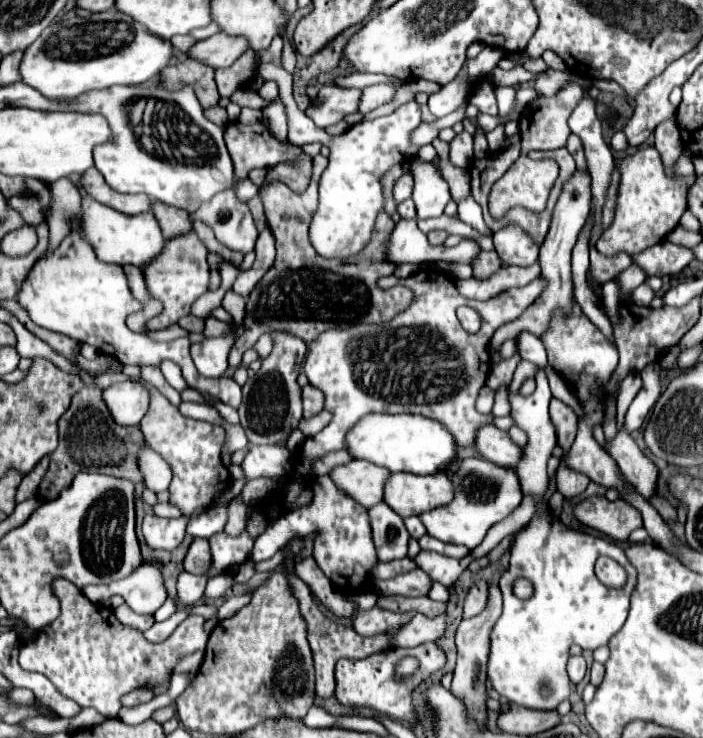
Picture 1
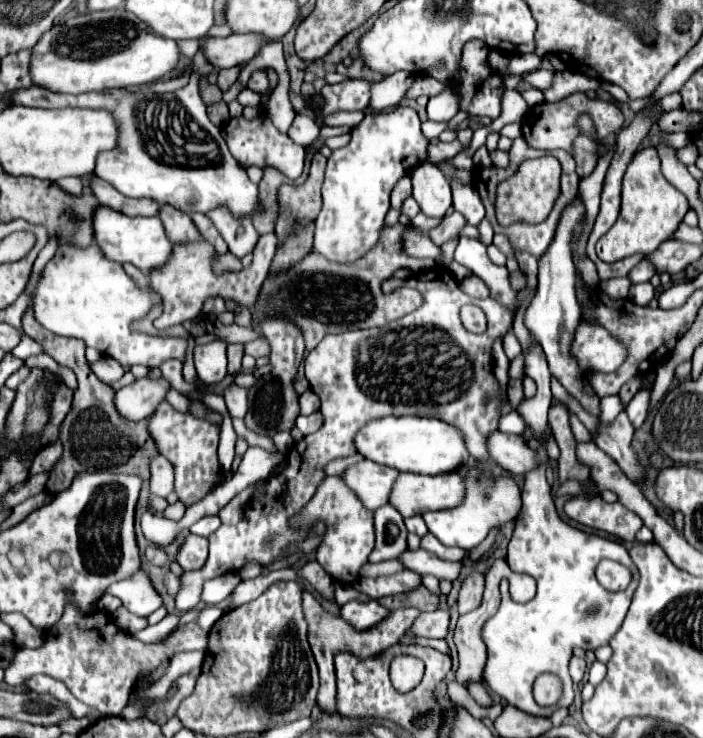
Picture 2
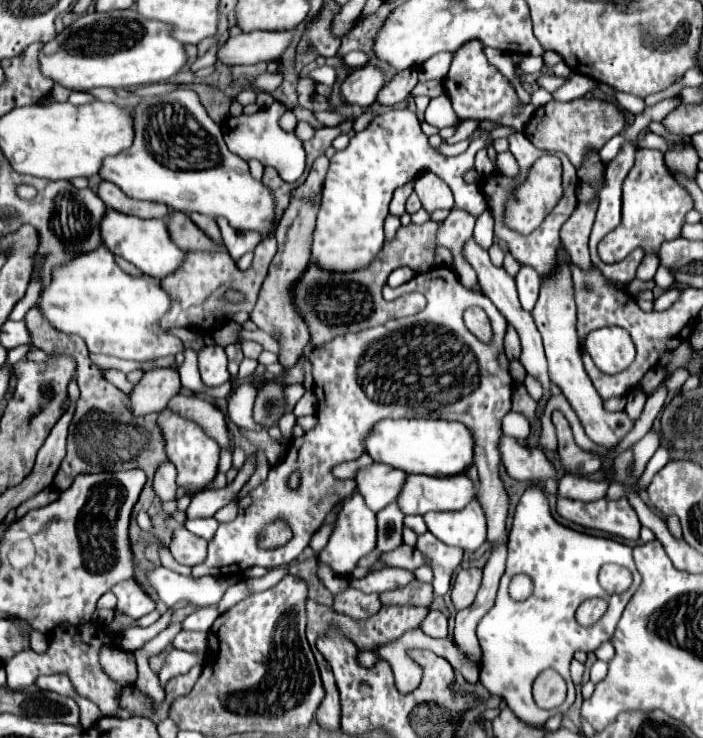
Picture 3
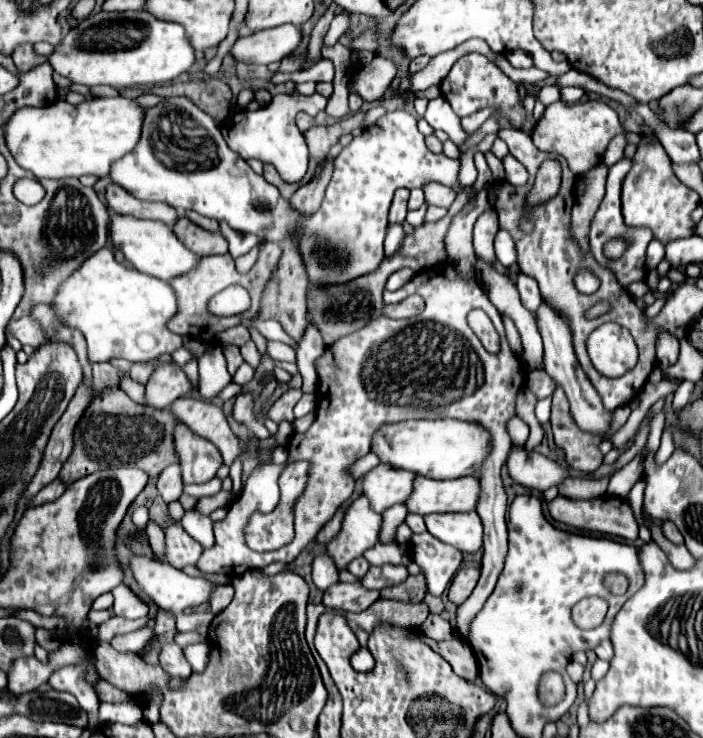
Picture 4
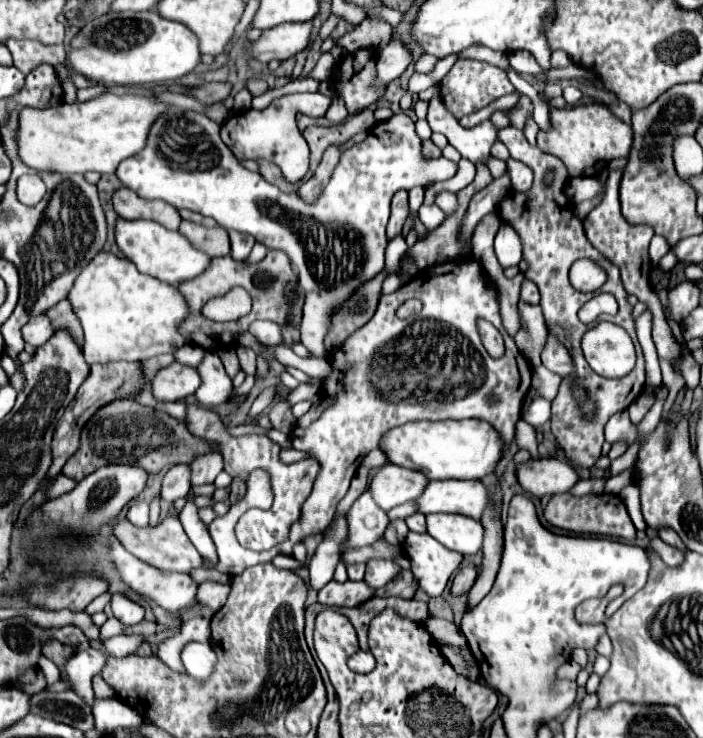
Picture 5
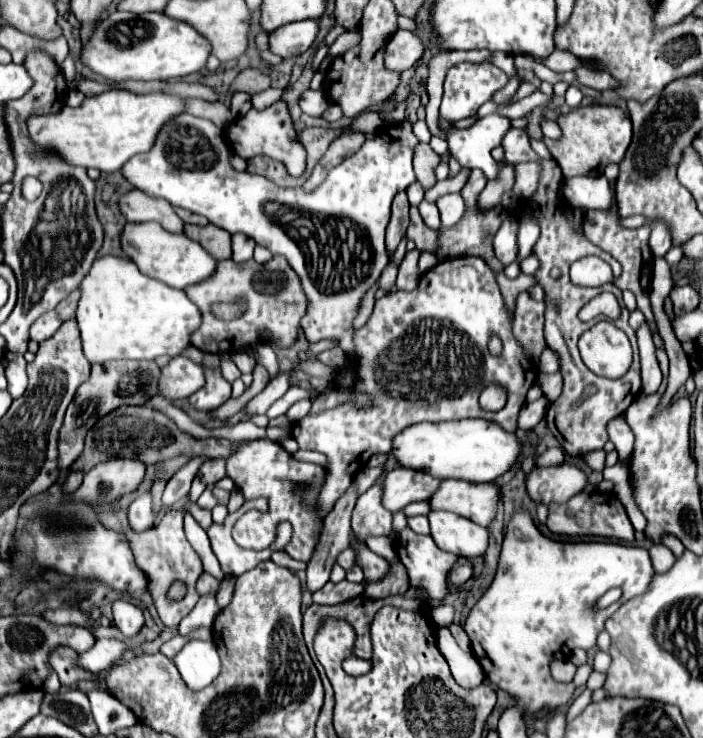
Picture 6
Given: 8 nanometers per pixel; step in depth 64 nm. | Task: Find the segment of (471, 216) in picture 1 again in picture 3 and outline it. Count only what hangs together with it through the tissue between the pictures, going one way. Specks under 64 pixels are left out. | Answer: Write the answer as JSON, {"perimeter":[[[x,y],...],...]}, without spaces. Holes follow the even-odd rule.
{"perimeter":[[[394,108],[378,114],[366,130],[356,132],[346,150],[336,152],[330,160],[322,192],[322,208],[312,234],[310,262],[320,264],[326,272],[342,274],[366,268],[384,246],[384,220],[388,216],[392,192],[398,186],[412,184],[422,172],[432,172],[442,178],[454,192],[458,208],[472,216],[480,216],[486,208],[484,194],[478,184],[464,182],[462,174],[474,166],[474,154],[484,148],[486,136],[488,132],[480,140],[472,142],[464,154],[448,158],[430,148],[414,112]]]}

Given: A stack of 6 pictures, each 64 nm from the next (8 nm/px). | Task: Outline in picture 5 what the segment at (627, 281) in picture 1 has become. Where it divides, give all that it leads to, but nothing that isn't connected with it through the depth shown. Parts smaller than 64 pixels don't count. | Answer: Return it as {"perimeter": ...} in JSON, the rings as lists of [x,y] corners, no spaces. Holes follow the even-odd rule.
{"perimeter":[[[654,234],[652,242],[650,242],[650,258],[652,258],[652,262],[658,264],[658,260],[660,260],[668,250],[670,250],[670,246],[668,246],[666,238],[660,236],[660,234]]]}

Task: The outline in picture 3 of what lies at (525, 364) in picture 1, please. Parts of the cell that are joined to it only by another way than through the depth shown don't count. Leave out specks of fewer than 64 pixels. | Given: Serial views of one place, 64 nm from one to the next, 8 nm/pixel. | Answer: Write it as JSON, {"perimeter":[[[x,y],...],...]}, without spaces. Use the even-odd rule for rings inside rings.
{"perimeter":[[[516,384],[516,392],[512,392],[512,410],[526,416],[530,420],[530,424],[538,424],[536,418],[536,400],[526,394],[526,388],[522,384]]]}

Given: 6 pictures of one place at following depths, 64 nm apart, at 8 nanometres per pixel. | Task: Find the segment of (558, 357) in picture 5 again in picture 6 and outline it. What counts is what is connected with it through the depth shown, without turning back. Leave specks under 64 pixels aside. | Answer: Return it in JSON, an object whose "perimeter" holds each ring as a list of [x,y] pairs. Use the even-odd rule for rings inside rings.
{"perimeter":[[[546,348],[546,350],[542,352],[538,370],[540,370],[542,374],[554,374],[554,372],[558,372],[558,360],[556,360],[556,354],[554,354],[550,348]]]}

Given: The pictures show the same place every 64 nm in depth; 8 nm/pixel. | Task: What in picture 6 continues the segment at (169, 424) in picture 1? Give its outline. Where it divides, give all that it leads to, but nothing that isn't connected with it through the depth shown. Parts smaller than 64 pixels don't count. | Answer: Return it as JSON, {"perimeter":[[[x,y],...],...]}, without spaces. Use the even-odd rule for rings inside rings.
{"perimeter":[[[222,458],[206,460],[200,468],[200,476],[206,484],[214,484],[214,482],[226,478],[226,460],[222,460]]]}

